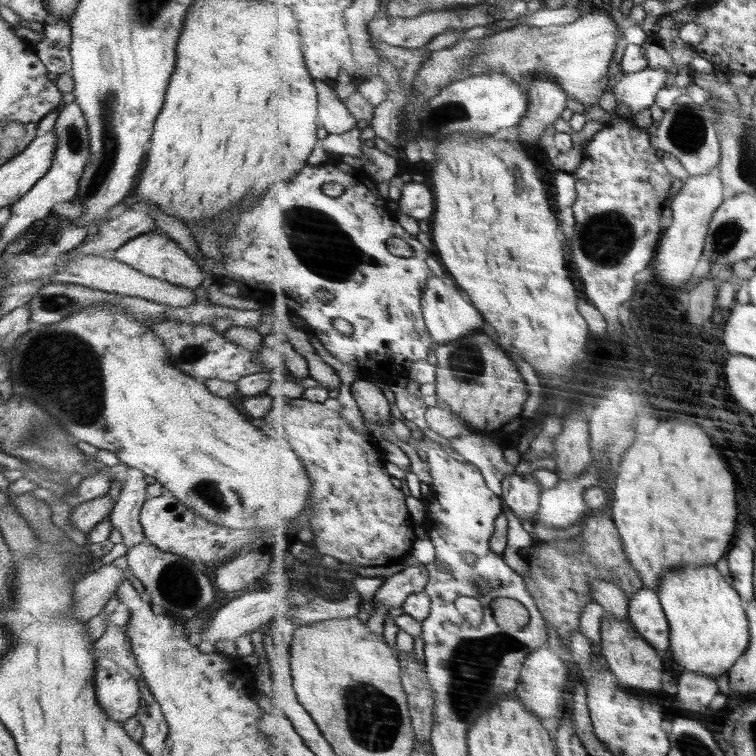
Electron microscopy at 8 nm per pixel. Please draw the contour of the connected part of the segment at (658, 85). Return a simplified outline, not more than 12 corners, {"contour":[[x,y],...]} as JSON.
{"contour":[[670,70],[624,74],[613,87],[633,113],[656,104]]}

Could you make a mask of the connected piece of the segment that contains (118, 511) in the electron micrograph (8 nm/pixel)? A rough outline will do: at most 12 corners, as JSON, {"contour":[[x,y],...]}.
{"contour":[[126,468],[110,522],[126,548],[146,541],[139,516],[150,479]]}

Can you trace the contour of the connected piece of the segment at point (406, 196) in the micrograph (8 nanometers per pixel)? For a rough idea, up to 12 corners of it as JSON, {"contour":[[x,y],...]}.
{"contour":[[411,181],[398,201],[402,212],[416,220],[434,217],[434,188]]}

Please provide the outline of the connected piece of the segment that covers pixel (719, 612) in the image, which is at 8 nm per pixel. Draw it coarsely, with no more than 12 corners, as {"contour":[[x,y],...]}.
{"contour":[[715,564],[669,570],[670,660],[724,676],[751,648],[739,590]]}

